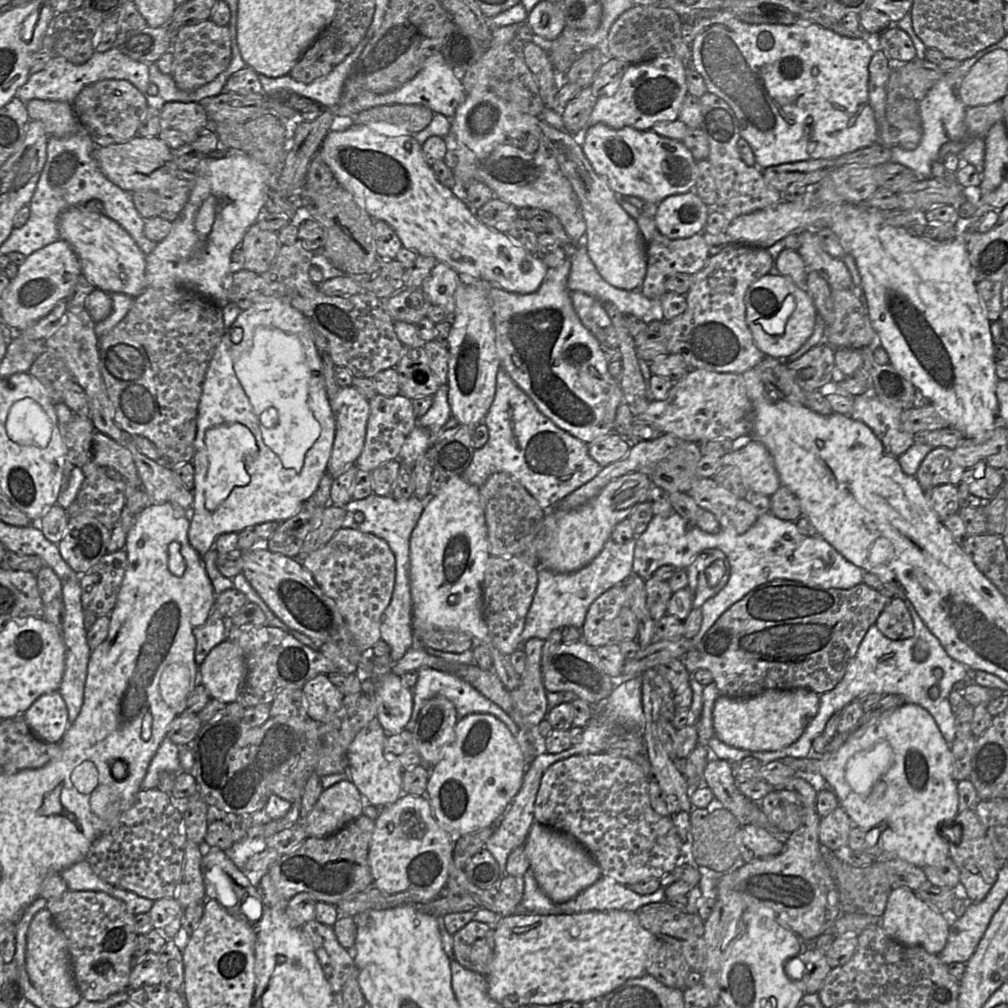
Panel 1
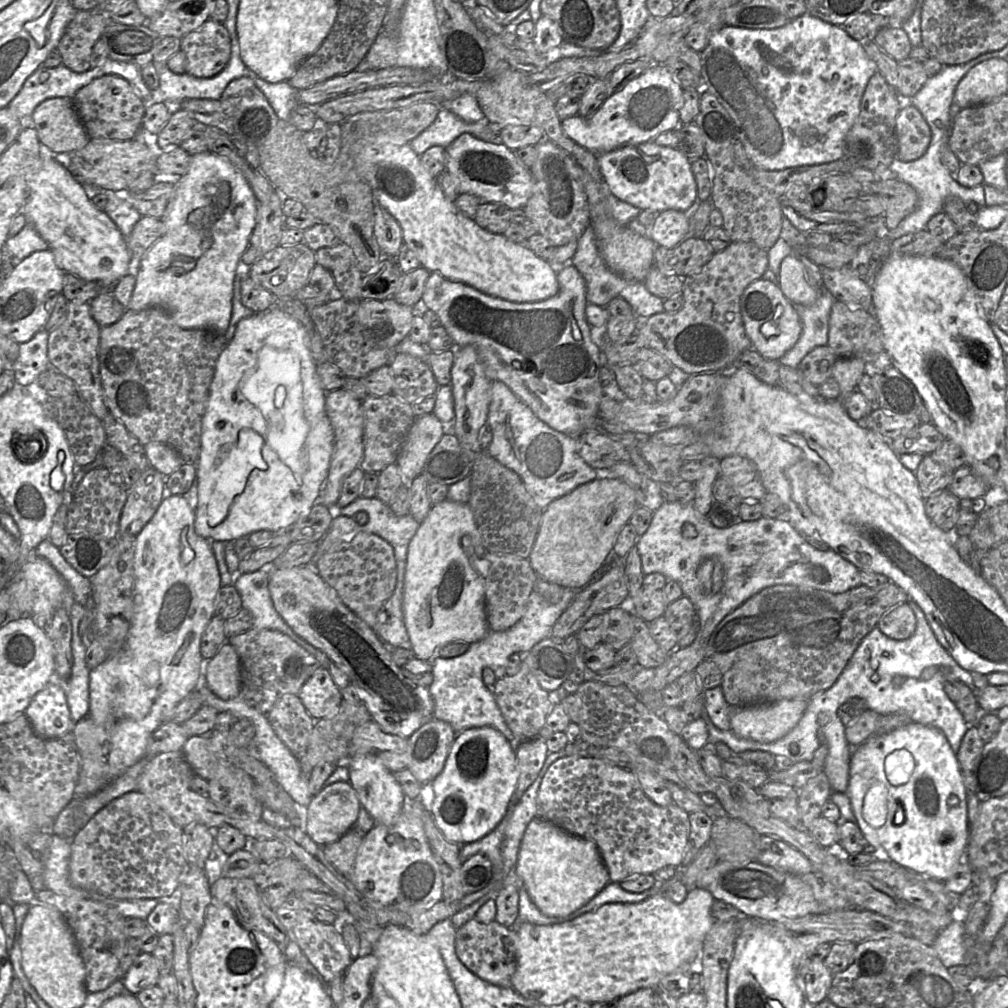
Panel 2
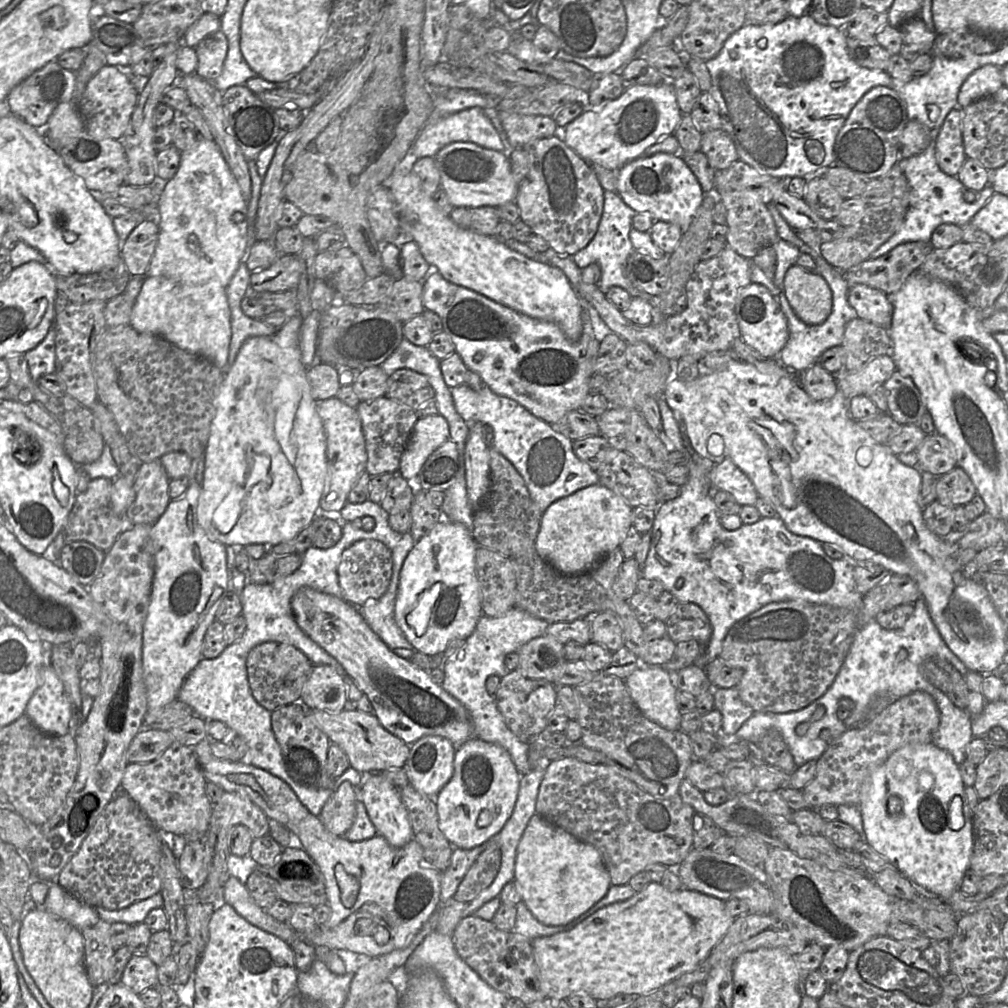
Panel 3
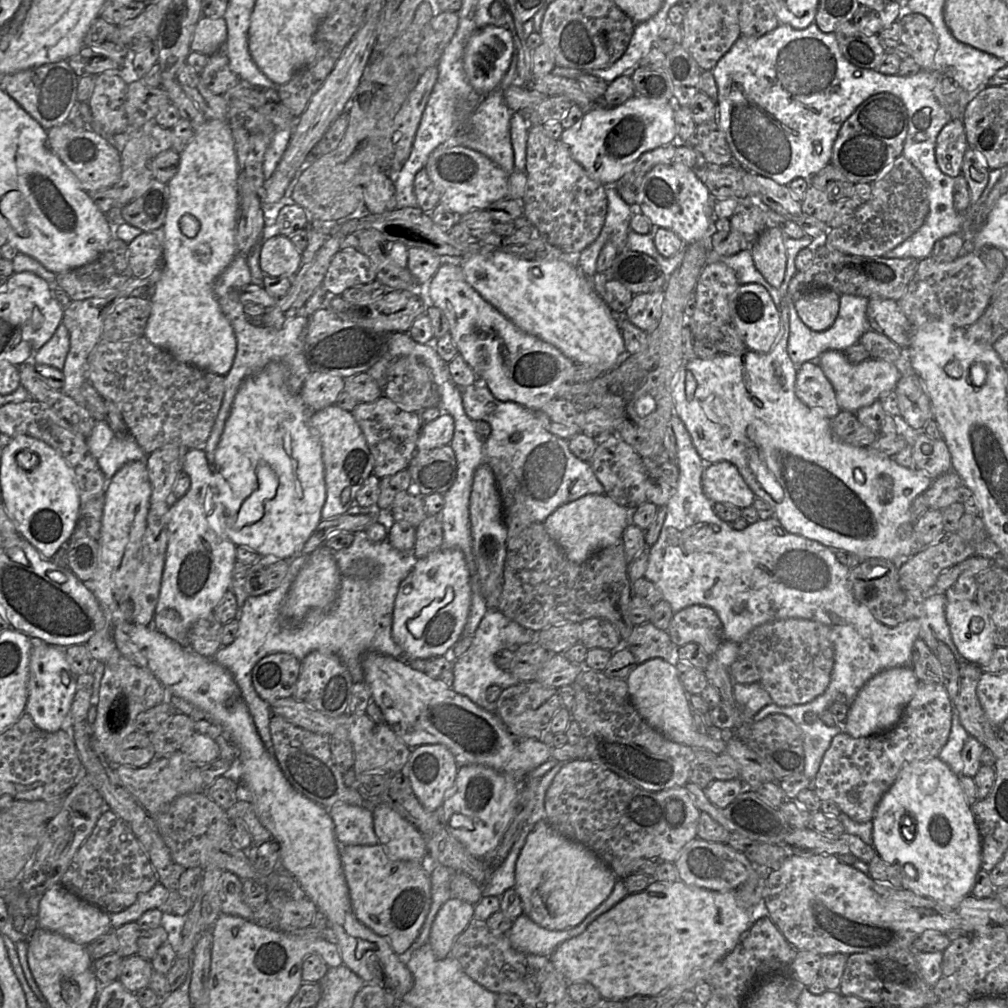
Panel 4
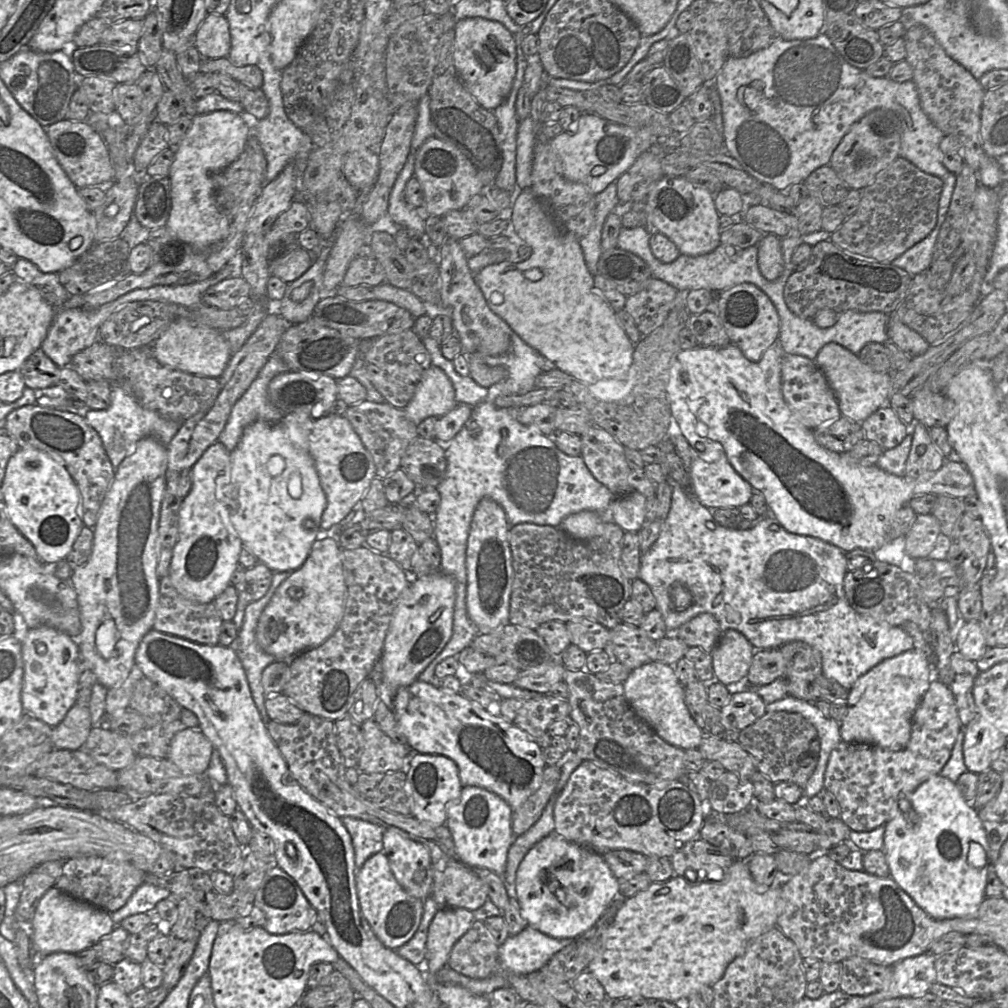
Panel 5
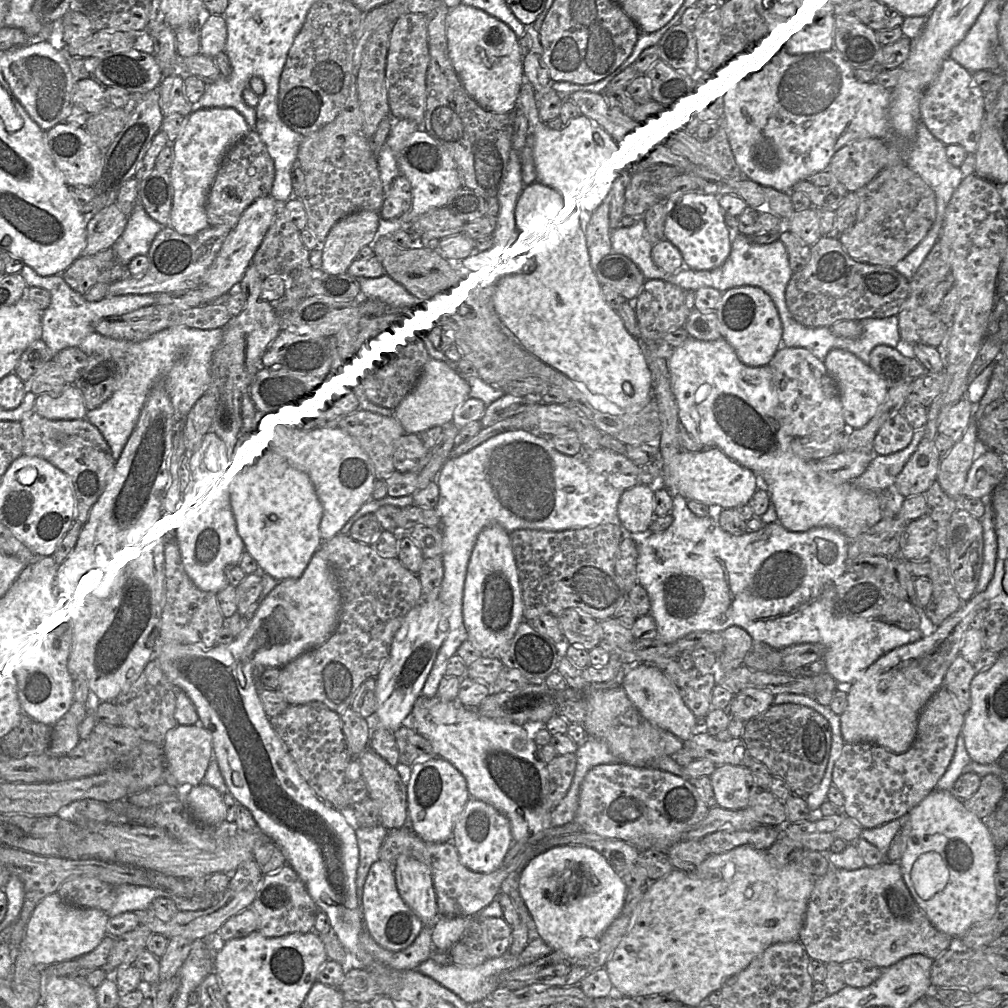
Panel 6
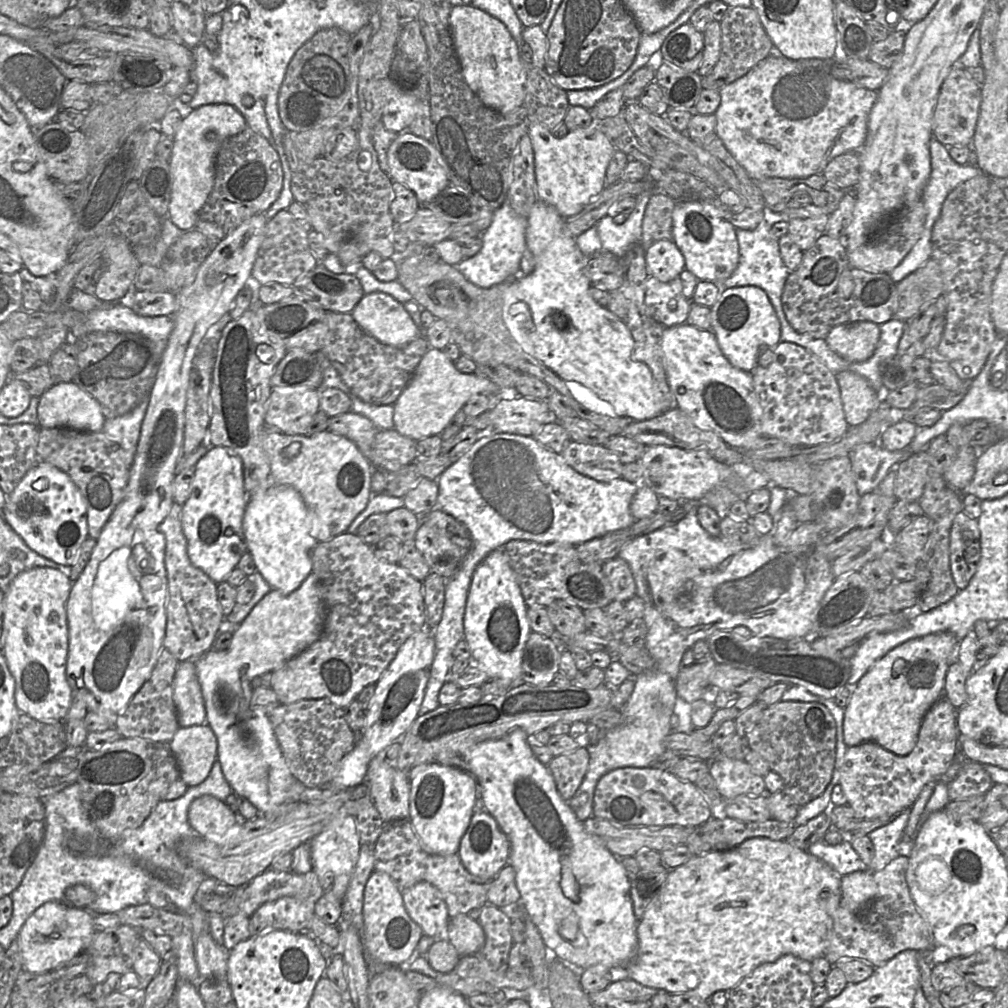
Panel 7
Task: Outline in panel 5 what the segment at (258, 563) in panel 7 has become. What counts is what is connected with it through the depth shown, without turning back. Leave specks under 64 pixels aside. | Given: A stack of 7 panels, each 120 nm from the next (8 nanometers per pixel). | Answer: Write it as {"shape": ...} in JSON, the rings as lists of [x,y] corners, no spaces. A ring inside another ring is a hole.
{"shape":[[[255,421],[244,429],[238,445],[230,452],[230,462],[229,484],[223,487],[220,475],[215,482],[215,512],[218,515],[228,513],[231,527],[258,562],[273,572],[297,570],[306,561],[314,541],[324,532],[320,524],[327,498],[313,458],[307,450],[289,439],[287,428],[281,421]],[[293,473],[299,474],[301,480],[302,494],[299,498],[292,497],[288,491]],[[306,519],[314,521],[314,528],[304,527]]]}

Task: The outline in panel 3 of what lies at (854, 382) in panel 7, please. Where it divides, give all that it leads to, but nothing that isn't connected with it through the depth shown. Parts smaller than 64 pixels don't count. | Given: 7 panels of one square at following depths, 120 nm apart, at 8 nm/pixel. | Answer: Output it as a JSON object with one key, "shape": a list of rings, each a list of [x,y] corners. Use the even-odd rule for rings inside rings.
{"shape":[[[884,354],[875,357],[858,371],[843,369],[835,377],[838,388],[849,400],[857,395],[865,395],[872,387],[883,385],[896,370],[892,356]]]}

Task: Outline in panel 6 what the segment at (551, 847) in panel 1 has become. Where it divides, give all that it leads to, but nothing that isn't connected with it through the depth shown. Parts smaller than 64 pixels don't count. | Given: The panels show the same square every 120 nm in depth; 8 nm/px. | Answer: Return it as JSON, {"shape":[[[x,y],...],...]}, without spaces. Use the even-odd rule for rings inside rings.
{"shape":[[[555,846],[531,859],[520,873],[518,891],[535,923],[540,938],[553,951],[586,957],[599,948],[600,937],[621,913],[628,888],[599,852],[585,846]]]}

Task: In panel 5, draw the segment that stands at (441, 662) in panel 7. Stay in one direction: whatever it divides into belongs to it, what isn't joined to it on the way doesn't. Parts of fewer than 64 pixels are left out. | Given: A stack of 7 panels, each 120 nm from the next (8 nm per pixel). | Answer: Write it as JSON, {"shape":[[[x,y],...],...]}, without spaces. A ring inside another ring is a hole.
{"shape":[[[490,399],[485,400],[472,407],[471,420],[478,424],[476,433],[471,433],[465,425],[452,440],[444,444],[447,469],[444,479],[438,486],[440,504],[434,518],[434,537],[441,550],[441,571],[454,579],[456,597],[452,636],[443,650],[418,677],[419,680],[431,684],[438,684],[435,677],[436,666],[448,657],[457,657],[479,634],[478,627],[468,616],[466,608],[467,540],[473,513],[479,501],[488,497],[497,502],[504,509],[507,521],[512,527],[521,523],[559,527],[565,517],[580,511],[587,510],[606,515],[614,499],[611,491],[595,479],[581,455],[566,455],[557,447],[552,436],[546,436],[538,429],[520,423],[510,408],[499,408]],[[502,441],[506,441],[507,452],[499,456],[497,448]]]}

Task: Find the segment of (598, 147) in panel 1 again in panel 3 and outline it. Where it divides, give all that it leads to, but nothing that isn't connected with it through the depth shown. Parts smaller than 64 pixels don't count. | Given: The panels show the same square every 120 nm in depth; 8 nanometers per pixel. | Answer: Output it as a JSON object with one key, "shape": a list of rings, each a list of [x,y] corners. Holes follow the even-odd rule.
{"shape":[[[656,153],[632,160],[617,170],[617,193],[637,213],[647,214],[654,221],[676,224],[684,233],[702,203],[704,192],[679,155]]]}

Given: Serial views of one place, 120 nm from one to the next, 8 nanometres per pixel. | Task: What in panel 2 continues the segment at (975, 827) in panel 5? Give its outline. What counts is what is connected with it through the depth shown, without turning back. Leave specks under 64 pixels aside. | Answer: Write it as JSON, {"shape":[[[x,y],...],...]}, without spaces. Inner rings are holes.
{"shape":[[[910,722],[886,734],[872,735],[852,749],[845,793],[850,799],[855,823],[865,839],[875,849],[883,848],[892,862],[942,882],[961,863],[969,840],[967,795],[956,756],[939,729]],[[900,807],[903,810],[903,822],[897,825],[892,818]]]}

